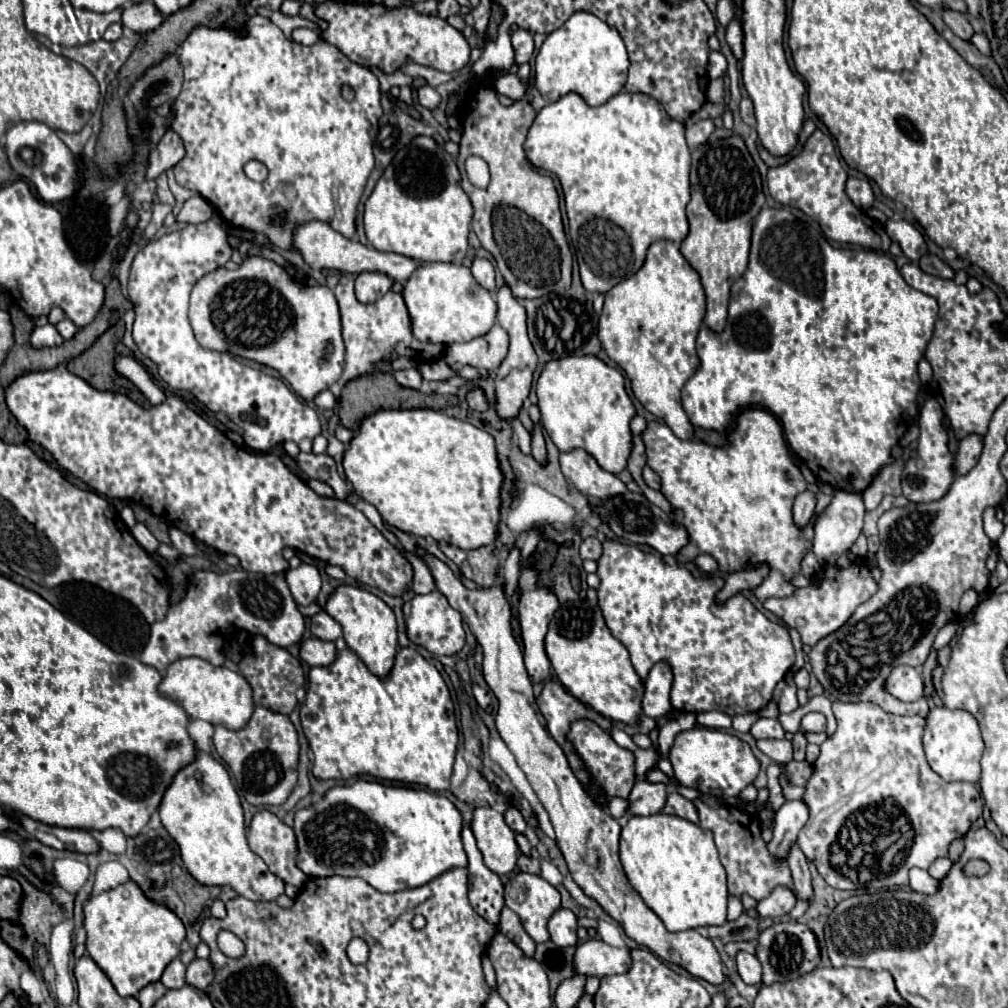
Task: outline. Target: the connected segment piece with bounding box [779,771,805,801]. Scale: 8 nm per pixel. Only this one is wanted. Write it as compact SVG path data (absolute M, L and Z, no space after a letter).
M781 771L779 775L779 783L781 783L781 789L783 789L783 795L785 795L785 801L791 801L791 799L799 799L805 791L805 787L797 787L797 785L791 785L785 777L785 771Z

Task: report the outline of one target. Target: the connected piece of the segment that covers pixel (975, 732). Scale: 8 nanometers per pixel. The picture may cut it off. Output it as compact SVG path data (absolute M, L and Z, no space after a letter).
M935 707L927 715L927 727L923 735L925 755L935 773L939 773L945 781L969 781L977 783L981 777L981 755L983 755L983 739L979 731L977 719L969 711L951 711L947 707Z

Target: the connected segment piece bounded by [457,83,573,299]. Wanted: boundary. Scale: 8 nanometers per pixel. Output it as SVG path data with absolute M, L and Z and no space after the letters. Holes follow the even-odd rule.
M485 83L475 93L463 117L463 139L457 157L463 191L473 205L471 229L477 233L483 249L495 257L513 295L525 299L543 297L551 291L565 291L571 287L573 271L573 257L561 223L555 183L549 175L535 171L523 153L523 141L533 119L535 111L525 99L515 101L511 107L503 107L493 85ZM469 155L479 155L487 161L491 171L491 183L487 189L477 189L469 183L463 165Z

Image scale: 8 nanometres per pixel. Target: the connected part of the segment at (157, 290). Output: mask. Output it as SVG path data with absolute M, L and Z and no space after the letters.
M213 219L149 241L135 255L129 275L129 299L135 311L133 341L157 365L159 377L169 387L189 391L213 413L227 413L243 429L243 439L249 449L267 451L283 441L295 441L301 451L309 453L313 437L321 433L317 413L301 403L281 379L241 365L229 353L203 349L193 335L189 323L191 287L205 273L223 267L229 259L231 247L227 243L227 231Z

